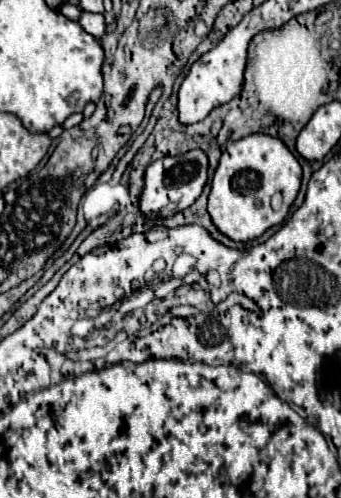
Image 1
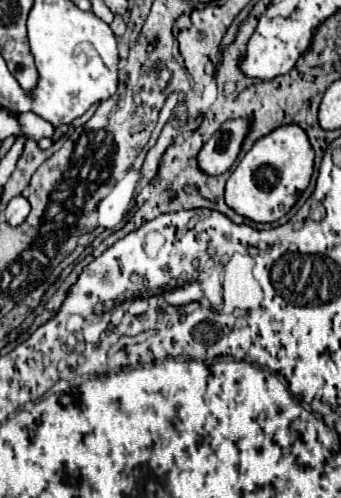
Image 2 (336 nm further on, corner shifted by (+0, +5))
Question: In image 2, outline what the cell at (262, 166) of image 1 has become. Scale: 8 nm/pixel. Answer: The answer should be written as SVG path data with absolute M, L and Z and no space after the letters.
M297 124L279 126L271 134L257 140L231 172L225 186L225 202L237 214L253 222L275 222L293 208L301 192L309 186L313 174L313 158L315 152L303 128Z

